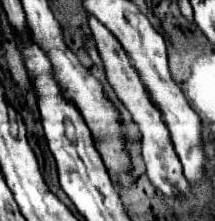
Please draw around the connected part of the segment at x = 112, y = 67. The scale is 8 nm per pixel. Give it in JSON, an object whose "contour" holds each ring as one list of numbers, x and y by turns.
{"contour":[[95,17,89,19,89,27,93,31,93,39,97,43,97,51,99,51,99,57,103,61,103,67,105,67,105,73,107,73,107,81,109,85,113,87,115,95,119,97,119,101,125,105,125,109,131,113,133,121,139,125,139,131,141,131,141,143,143,143,143,159,145,159,145,165,147,165,147,175,151,179,151,183,163,191,165,195,169,197,175,197,175,195,189,195,189,183,183,175,183,167,181,167,181,161,173,149,173,143,171,143,171,137,169,137,169,129,159,113,159,109,151,103,137,71,133,69,131,61,127,59,127,53,123,51,123,47,119,45,119,41,111,35,111,31,107,31,107,27,103,27,103,23,99,23]]}

